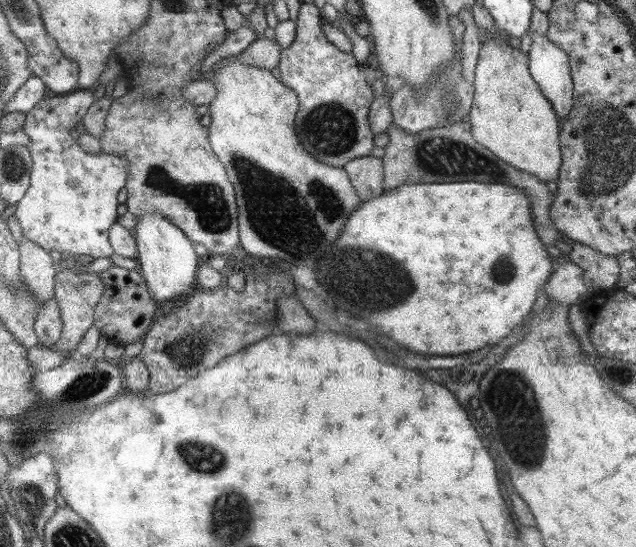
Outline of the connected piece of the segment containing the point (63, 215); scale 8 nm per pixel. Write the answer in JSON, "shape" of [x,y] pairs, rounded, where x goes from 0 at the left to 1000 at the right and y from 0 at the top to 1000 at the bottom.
{"shape":[[[134,163],[66,181],[47,205],[42,205],[35,229],[36,239],[47,252],[44,272],[47,272],[52,303],[49,340],[27,369],[22,391],[31,410],[36,433],[88,470],[135,464],[151,473],[178,464],[173,420],[186,399],[182,358],[197,342],[195,336],[200,336],[201,294],[189,283],[173,280],[165,280],[162,287],[145,283],[123,267],[123,260],[113,252],[110,238],[131,219],[131,212],[146,192],[145,186],[148,186],[148,168]]]}

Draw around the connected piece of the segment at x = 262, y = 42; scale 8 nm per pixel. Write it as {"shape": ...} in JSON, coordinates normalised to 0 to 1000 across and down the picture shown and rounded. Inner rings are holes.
{"shape":[[[409,68],[399,73],[396,82],[382,91],[379,99],[362,104],[362,110],[381,112],[384,119],[415,122],[415,126],[426,130],[428,124],[439,121],[442,90],[432,69]]]}

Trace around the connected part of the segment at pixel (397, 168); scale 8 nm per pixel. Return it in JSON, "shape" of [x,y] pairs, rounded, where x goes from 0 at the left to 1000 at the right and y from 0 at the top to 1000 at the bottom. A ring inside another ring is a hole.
{"shape":[[[717,223],[700,232],[665,238],[657,245],[642,245],[616,227],[607,243],[612,261],[601,285],[605,349],[642,336],[673,336],[679,333],[761,333],[761,336],[796,336],[818,344],[833,362],[833,384],[843,428],[852,446],[873,453],[874,442],[884,439],[881,424],[865,399],[865,378],[871,360],[858,335],[830,313],[808,307],[786,293],[772,274],[745,256],[739,223]]]}

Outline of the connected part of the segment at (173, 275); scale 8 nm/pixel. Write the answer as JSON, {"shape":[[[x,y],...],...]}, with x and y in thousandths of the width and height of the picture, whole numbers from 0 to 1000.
{"shape":[[[242,386],[217,395],[215,404],[212,419],[217,468],[212,475],[217,494],[226,506],[250,570],[259,572],[274,556],[283,554],[286,547],[280,547],[280,541],[292,541],[292,534],[299,530],[311,490],[310,461],[305,461],[294,428],[258,393]]]}

